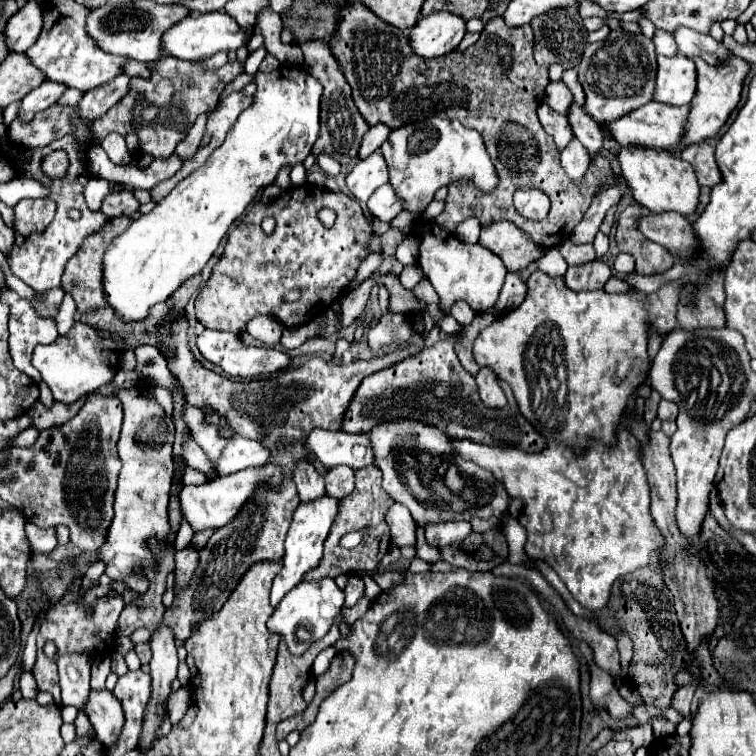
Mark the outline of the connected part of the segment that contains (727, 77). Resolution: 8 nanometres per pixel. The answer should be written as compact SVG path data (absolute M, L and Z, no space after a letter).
M731 55L727 61L723 61L723 65L705 65L705 61L701 57L695 57L693 61L697 65L697 93L691 101L691 113L689 113L685 137L679 145L679 149L683 149L685 145L691 145L691 143L711 139L719 133L719 129L727 123L731 111L737 107L743 79L747 77L747 73L751 69L751 65L737 55Z

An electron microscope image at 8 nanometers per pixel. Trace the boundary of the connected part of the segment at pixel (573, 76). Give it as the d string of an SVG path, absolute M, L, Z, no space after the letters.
M569 69L563 73L563 83L569 87L569 91L573 93L575 97L575 103L579 107L583 107L583 87L579 85L579 79L577 79L577 69Z

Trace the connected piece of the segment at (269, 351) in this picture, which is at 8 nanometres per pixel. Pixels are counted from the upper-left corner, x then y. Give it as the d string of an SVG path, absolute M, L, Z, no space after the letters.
M205 329L197 337L197 347L199 347L199 351L203 353L205 359L209 359L211 363L225 369L225 373L231 375L231 377L245 377L247 379L247 377L257 377L257 375L271 375L271 373L287 369L293 361L293 357L289 353L281 351L281 349L253 347L253 345L247 345L239 333L227 333L227 331Z

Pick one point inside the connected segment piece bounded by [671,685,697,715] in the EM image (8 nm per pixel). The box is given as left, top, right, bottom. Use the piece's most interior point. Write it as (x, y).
(682, 700)

